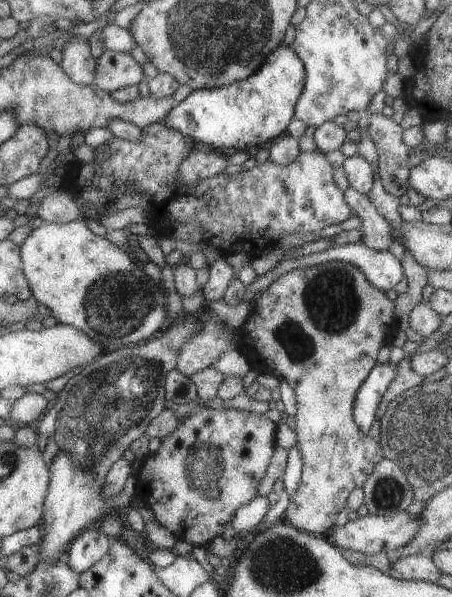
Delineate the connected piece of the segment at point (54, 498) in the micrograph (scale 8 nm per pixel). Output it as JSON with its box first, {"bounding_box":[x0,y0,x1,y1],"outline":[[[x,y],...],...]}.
{"bounding_box":[33,313,200,563],"outline":[[[182,313],[147,341],[107,350],[93,363],[82,367],[78,374],[68,378],[62,390],[57,392],[56,399],[33,424],[36,431],[36,448],[41,452],[42,460],[49,470],[48,488],[39,522],[42,538],[36,544],[39,546],[39,561],[51,563],[58,558],[63,559],[69,542],[72,542],[81,530],[88,528],[102,510],[106,512],[116,506],[131,504],[132,496],[136,495],[136,477],[127,479],[120,496],[106,499],[103,486],[107,470],[122,456],[122,452],[129,448],[133,440],[142,436],[150,421],[163,409],[165,374],[175,368],[181,346],[198,332],[200,326],[197,314]]]}

